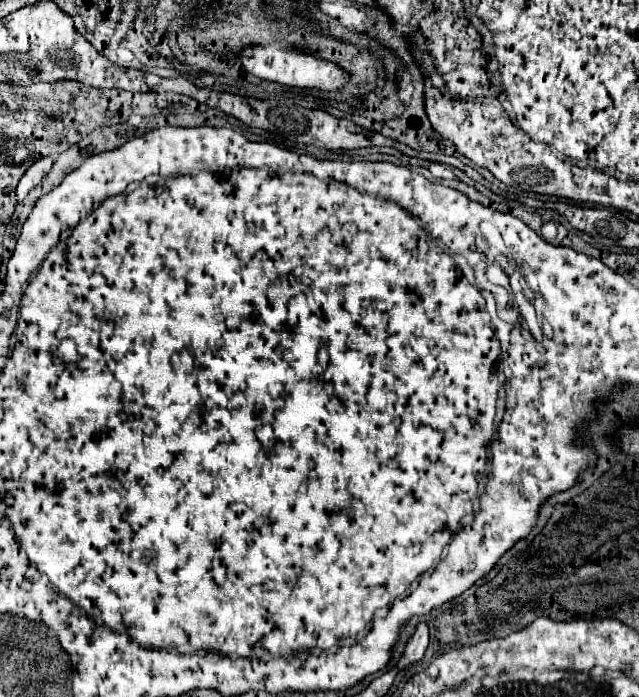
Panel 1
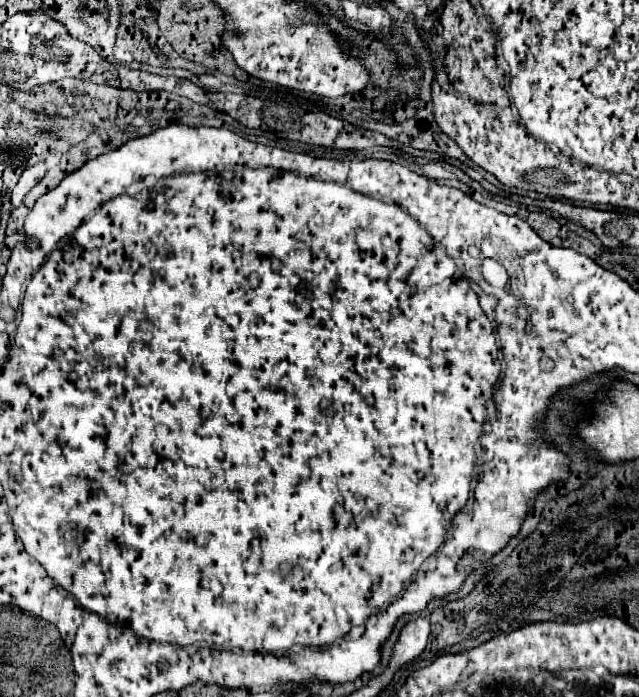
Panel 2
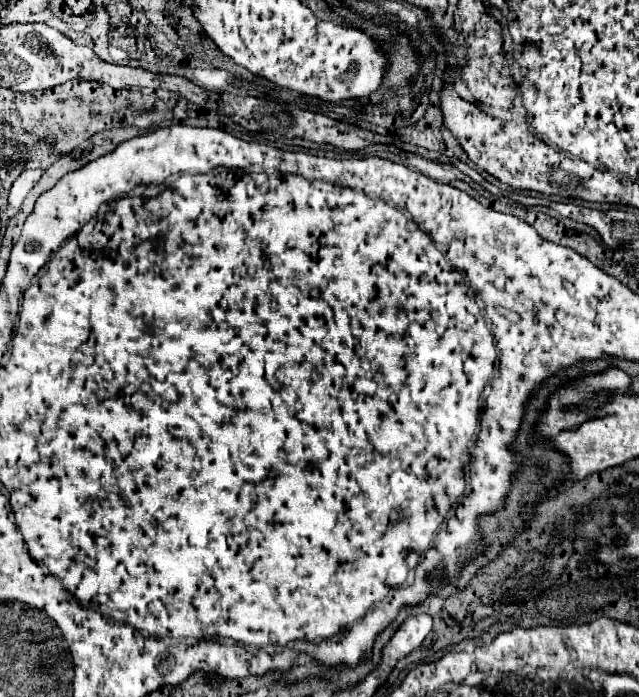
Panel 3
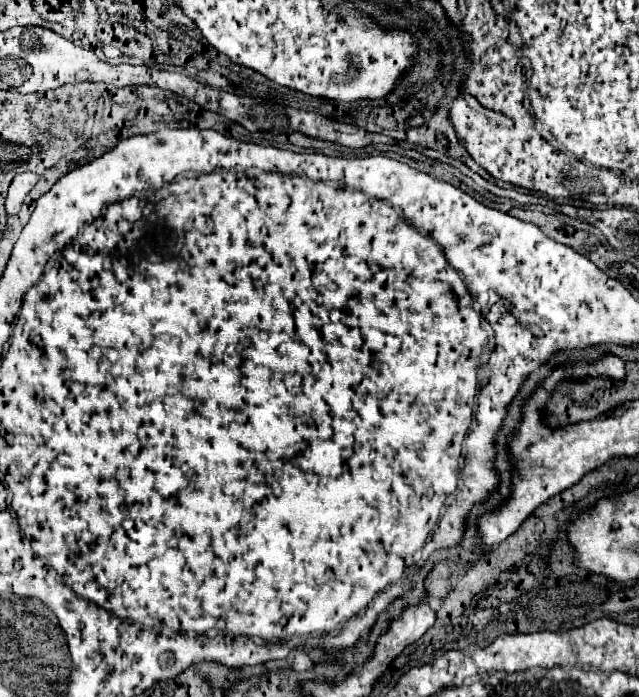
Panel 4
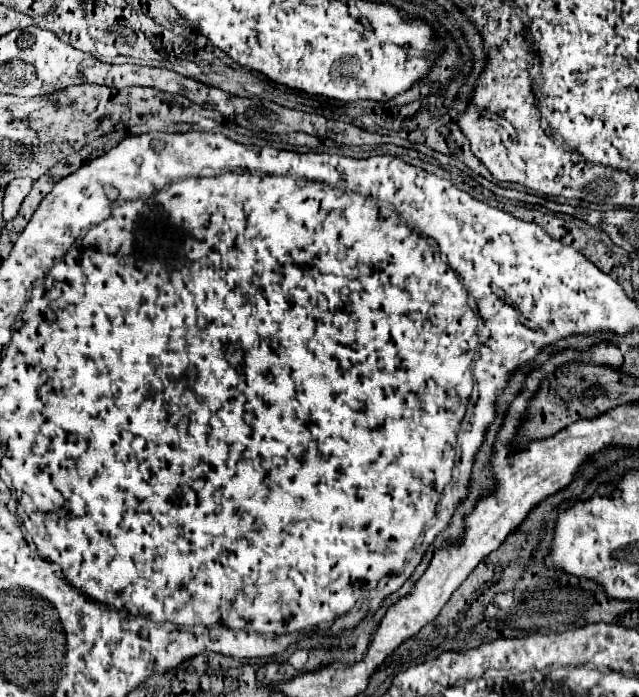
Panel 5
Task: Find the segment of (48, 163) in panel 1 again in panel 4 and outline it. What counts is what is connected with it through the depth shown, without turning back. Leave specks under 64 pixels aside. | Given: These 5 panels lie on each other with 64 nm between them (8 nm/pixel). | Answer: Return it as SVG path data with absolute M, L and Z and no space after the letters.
M24 172L24 174L18 174L10 188L8 188L8 196L6 196L6 212L8 214L18 214L20 212L20 206L24 202L24 198L28 196L28 192L34 188L34 184L38 182L38 174L34 172Z

